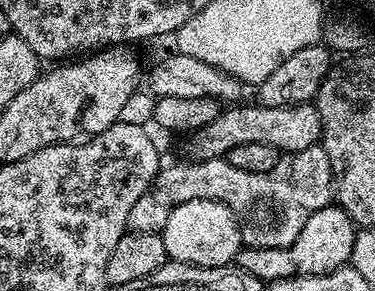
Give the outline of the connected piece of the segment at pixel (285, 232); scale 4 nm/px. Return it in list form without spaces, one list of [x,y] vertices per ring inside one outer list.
[[[321,144],[309,146],[295,154],[283,153],[278,159],[276,168],[268,172],[243,172],[241,168],[232,168],[225,157],[204,158],[182,162],[179,166],[163,165],[156,179],[156,190],[170,204],[190,200],[212,200],[225,204],[238,219],[242,229],[242,240],[247,247],[263,250],[264,248],[284,248],[300,236],[300,228],[312,216],[312,212],[320,212],[320,208],[331,205],[334,173],[328,160],[328,152],[324,152]]]

